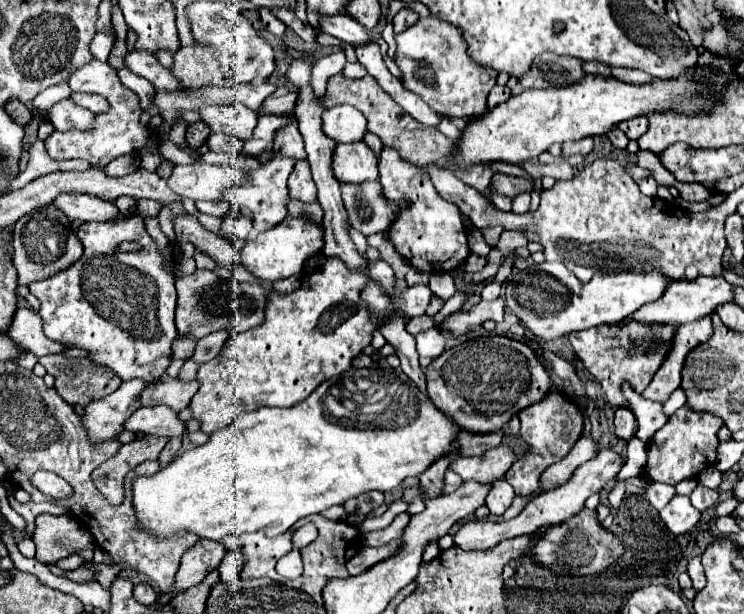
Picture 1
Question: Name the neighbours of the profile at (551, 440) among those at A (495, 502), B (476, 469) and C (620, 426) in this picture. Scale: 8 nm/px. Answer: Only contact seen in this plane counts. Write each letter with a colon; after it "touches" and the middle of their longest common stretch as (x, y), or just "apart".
A: touches (511, 486)
B: touches (510, 467)
C: apart

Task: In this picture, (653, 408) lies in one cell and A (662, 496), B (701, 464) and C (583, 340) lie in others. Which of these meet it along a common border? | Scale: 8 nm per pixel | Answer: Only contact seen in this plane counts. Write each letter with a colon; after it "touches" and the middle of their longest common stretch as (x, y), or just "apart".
A: apart
B: touches (658, 429)
C: touches (624, 395)

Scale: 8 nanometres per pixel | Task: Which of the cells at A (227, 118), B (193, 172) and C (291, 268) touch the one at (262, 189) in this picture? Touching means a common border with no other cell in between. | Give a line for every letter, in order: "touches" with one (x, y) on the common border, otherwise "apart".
A: apart
B: touches (235, 184)
C: touches (272, 227)

